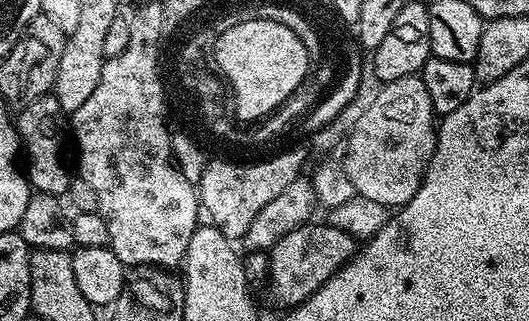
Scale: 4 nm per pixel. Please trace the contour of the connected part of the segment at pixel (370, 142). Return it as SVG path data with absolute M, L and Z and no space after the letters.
M417 74L386 81L374 96L369 84L362 85L349 107L352 122L347 130L343 168L356 195L388 208L400 208L423 183L425 170L437 146L431 96Z

